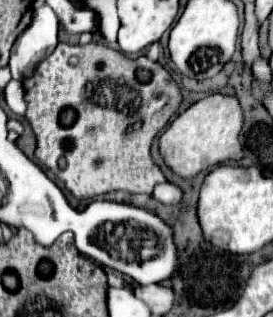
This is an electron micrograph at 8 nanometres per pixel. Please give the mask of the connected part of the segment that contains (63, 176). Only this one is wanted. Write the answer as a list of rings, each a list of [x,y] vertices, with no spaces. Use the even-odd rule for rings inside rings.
[[[59,43],[55,51],[39,63],[35,75],[23,83],[27,121],[37,137],[35,155],[77,199],[91,199],[111,191],[153,193],[157,183],[167,181],[151,157],[151,145],[155,135],[169,121],[159,125],[151,113],[175,115],[183,97],[181,93],[175,93],[175,85],[171,85],[173,77],[167,77],[169,71],[151,69],[151,73],[163,77],[163,81],[147,81],[147,89],[143,89],[143,97],[139,97],[139,89],[135,89],[135,69],[131,67],[131,59],[121,51],[99,43]],[[71,55],[79,57],[79,65],[69,65]],[[67,107],[77,111],[77,119],[71,127],[59,123],[59,115]],[[59,157],[67,159],[63,171],[57,165]]]

